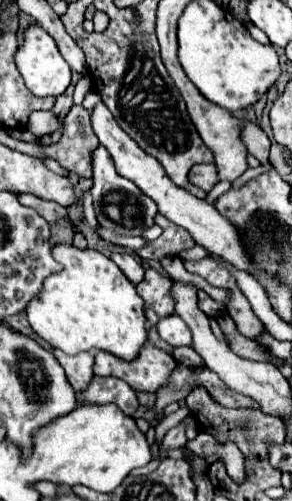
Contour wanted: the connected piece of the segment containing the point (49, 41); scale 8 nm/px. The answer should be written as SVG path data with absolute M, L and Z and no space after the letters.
M38 25L28 27L24 35L26 35L24 45L18 47L18 53L16 53L16 65L18 65L18 71L24 77L26 87L38 97L58 97L58 95L62 95L70 85L72 71L70 71L68 63L64 63L60 51L56 47L56 41Z

